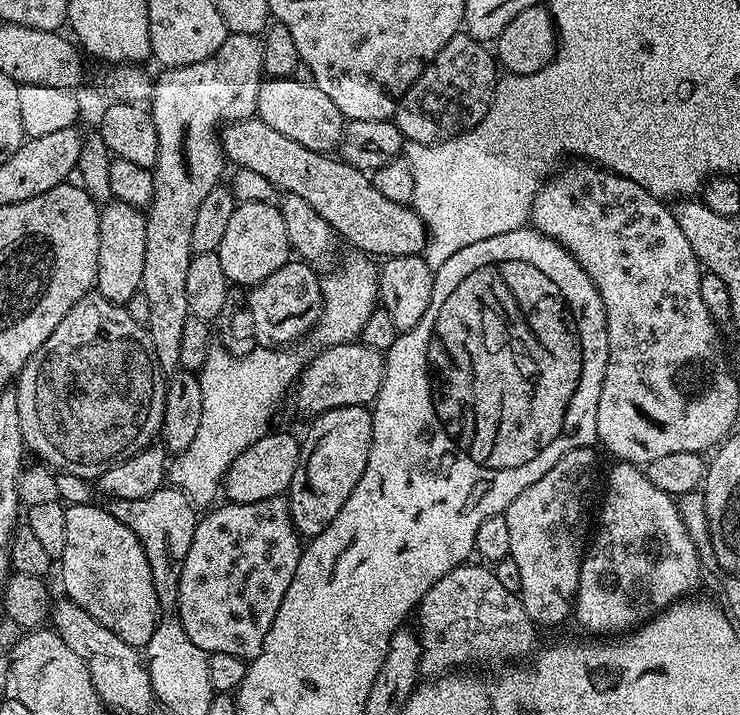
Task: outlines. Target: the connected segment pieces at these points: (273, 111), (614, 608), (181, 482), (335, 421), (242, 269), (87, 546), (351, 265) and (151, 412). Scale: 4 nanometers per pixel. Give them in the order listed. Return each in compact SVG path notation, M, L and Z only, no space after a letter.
M291 76L265 78L260 81L256 116L262 122L266 122L266 126L286 134L286 138L294 138L294 142L302 142L306 150L325 154L335 153L339 149L346 123L338 106L334 106L334 102L330 102L330 98L326 98L326 94L322 94L322 90L318 90L316 84L298 82Z
M623 462L613 465L608 472L608 489L602 492L598 523L584 553L574 605L574 620L588 631L585 633L600 638L627 634L676 601L691 597L702 576L698 554L679 516L677 501L658 490L643 467Z
M221 346L209 347L206 362L200 367L198 373L200 385L202 386L202 417L204 418L204 428L198 428L198 435L194 438L194 442L190 442L190 446L186 446L186 450L179 453L178 460L180 460L180 464L176 464L176 462L169 463L167 474L167 479L170 481L171 487L178 488L181 492L184 492L189 502L195 505L197 509L208 510L213 507L214 501L212 501L212 499L215 498L216 492L218 496L218 493L221 491L222 481L226 474L227 468L225 468L224 464L227 464L229 467L231 464L229 464L228 460L231 460L233 463L234 458L238 458L238 454L242 454L240 448L246 450L251 444L258 442L258 438L268 435L270 431L270 425L268 425L268 423L271 422L272 415L276 412L276 407L283 402L284 395L286 395L286 397L289 395L290 389L296 384L301 374L302 361L300 362L299 354L292 351L296 350L277 350L275 348L257 346L252 352L245 356L234 356Z
M354 405L326 410L309 424L312 425L308 437L303 437L300 461L286 493L294 526L304 538L322 534L338 518L338 510L346 506L346 498L354 494L354 486L358 486L358 478L362 478L362 470L366 470L370 458L372 408Z
M272 202L237 203L234 214L230 214L226 234L222 234L218 255L222 262L222 274L226 274L229 285L247 290L270 278L270 274L274 274L274 270L290 258L286 222L279 207Z
M95 503L69 504L66 507L66 550L58 558L60 580L64 583L63 595L73 600L90 618L102 622L106 630L118 634L122 642L131 648L144 650L154 634L161 615L158 598L155 597L150 565L138 538L122 522L112 517L107 507L95 508Z
M352 254L332 274L321 279L323 311L320 321L312 331L312 338L321 347L348 344L357 341L370 314L378 306L379 271L377 265L367 257Z
M89 294L58 322L58 326L46 342L31 356L26 362L26 366L16 377L14 381L16 397L18 398L18 418L22 422L22 434L24 443L29 453L37 452L41 456L45 465L61 472L69 472L72 475L78 475L85 478L98 478L110 466L138 454L149 444L153 443L160 436L160 428L164 425L164 389L166 387L166 374L160 368L158 358L154 354L154 346L150 342L150 334L147 327L137 324L124 306L111 304L106 298L98 294Z

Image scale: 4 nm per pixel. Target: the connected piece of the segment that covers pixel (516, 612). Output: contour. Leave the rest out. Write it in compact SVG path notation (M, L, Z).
M465 562L460 567L450 570L450 574L443 576L420 599L418 605L418 616L420 612L418 635L421 651L419 671L425 677L435 678L449 670L463 669L460 668L463 664L484 663L504 666L509 662L523 661L533 651L532 643L536 640L538 628L532 623L530 614L526 614L524 603L520 601L519 595L506 590L506 586L500 585L496 573L491 567L480 562L472 563Z

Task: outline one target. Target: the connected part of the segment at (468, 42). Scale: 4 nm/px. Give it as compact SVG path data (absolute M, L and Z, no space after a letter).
M460 31L422 70L422 74L402 94L402 98L396 107L394 123L404 136L405 141L413 144L441 144L455 136L461 136L464 132L469 132L490 110L492 100L498 95L498 61L490 51L487 43L475 40L467 32Z

